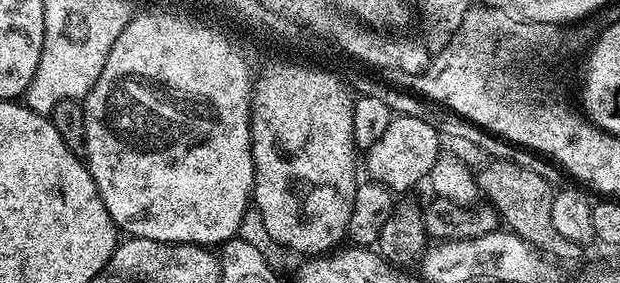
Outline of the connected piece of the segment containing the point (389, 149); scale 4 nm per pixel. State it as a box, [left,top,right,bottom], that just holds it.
[365,114,440,196]

